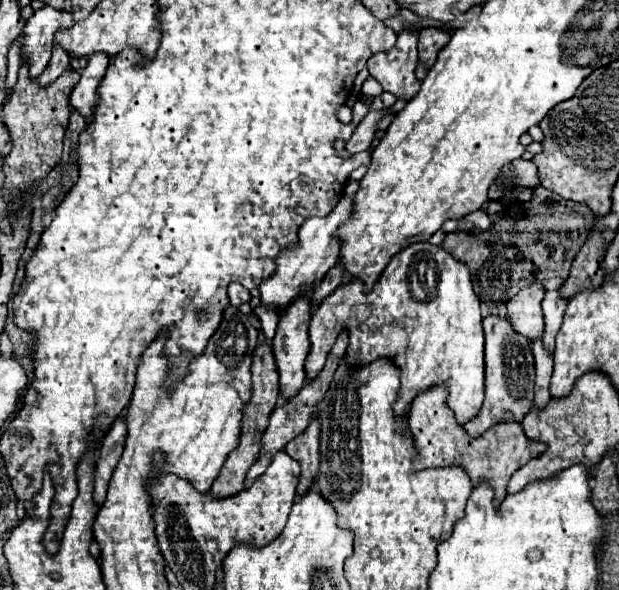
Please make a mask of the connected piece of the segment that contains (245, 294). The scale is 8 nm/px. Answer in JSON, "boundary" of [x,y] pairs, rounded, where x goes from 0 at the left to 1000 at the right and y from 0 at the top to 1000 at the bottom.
{"boundary":[[[376,478],[376,481],[370,481],[370,488],[367,488],[367,502],[370,502],[370,512],[376,515],[376,519],[389,519],[389,515],[396,515],[396,512],[402,512],[402,492],[399,488],[393,488],[389,481],[383,481],[383,478]]]}

